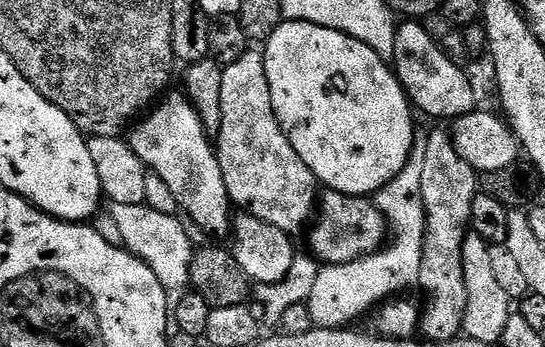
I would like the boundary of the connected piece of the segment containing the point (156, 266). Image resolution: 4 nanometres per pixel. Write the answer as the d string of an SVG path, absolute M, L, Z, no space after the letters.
M146 202L140 205L110 203L108 209L110 209L110 219L118 230L117 238L121 246L140 261L144 261L144 265L148 265L152 273L156 273L160 285L166 291L167 304L171 308L180 305L186 292L191 290L190 266L196 250L196 243L190 240L190 235L186 232L187 224L177 214L162 213Z

